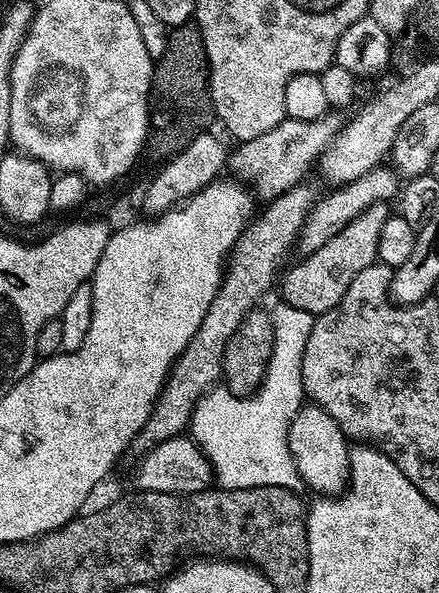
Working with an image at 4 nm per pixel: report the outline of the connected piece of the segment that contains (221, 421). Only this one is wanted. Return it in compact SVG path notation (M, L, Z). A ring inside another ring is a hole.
M281 301L275 302L275 307L272 307L272 318L274 321L274 344L272 345L272 357L266 362L266 376L262 378L262 384L258 386L257 391L252 395L234 395L227 389L225 385L215 386L213 389L203 395L202 400L194 406L194 412L190 418L190 426L188 428L189 438L193 439L194 443L206 455L206 459L210 462L212 479L221 490L232 491L238 489L256 489L257 487L283 487L288 491L297 492L303 486L301 477L296 469L296 461L290 452L288 445L288 429L292 425L294 415L304 405L304 392L302 389L302 366L304 365L304 345L308 345L308 333L312 333L312 325L314 324L315 315L308 313L304 309L296 309L291 303Z

